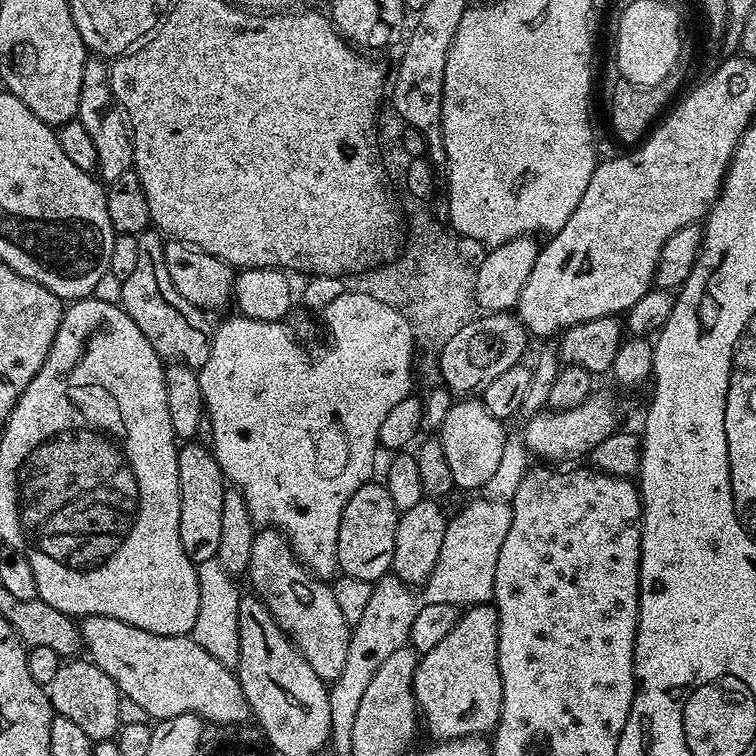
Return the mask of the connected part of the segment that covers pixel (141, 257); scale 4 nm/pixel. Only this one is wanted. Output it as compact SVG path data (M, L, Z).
M145 230L136 236L138 242L138 262L121 286L119 305L126 315L146 334L146 342L165 361L184 364L188 368L199 369L210 358L213 325L208 325L209 317L200 308L195 308L178 290L166 271L165 237L156 230Z

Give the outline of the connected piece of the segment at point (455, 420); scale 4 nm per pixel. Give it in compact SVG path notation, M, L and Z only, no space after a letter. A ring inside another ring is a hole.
M460 398L453 403L450 414L438 429L438 439L442 442L442 450L446 450L446 462L450 462L450 474L453 485L459 488L483 489L494 475L494 470L501 461L506 439L505 425L486 410L483 399Z

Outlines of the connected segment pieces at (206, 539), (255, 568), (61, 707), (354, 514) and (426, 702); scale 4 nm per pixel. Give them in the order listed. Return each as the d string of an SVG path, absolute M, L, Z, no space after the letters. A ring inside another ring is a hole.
M184 442L178 448L178 486L180 487L180 517L178 518L178 534L182 538L182 550L186 550L186 558L190 558L193 565L199 566L202 562L216 559L218 554L218 542L222 538L222 498L226 491L224 471L216 460L216 454L207 443L196 444L197 442Z
M265 527L257 531L252 543L246 580L252 583L251 591L267 606L280 629L310 662L314 674L326 682L336 680L346 666L352 628L337 605L332 584L313 576L297 560L283 532Z
M72 658L61 663L58 674L54 674L54 682L46 686L52 711L62 718L70 718L94 742L110 740L120 729L118 718L118 702L122 695L120 687L91 659Z
M369 482L354 490L354 498L346 502L346 510L342 510L342 522L338 526L336 557L340 563L339 571L345 576L369 582L389 575L394 558L394 534L399 521L400 513L394 506L394 498L390 498L383 483Z
M491 603L461 611L458 622L434 650L419 657L412 689L419 715L428 723L433 741L484 736L500 723L502 674L498 666L500 619Z

